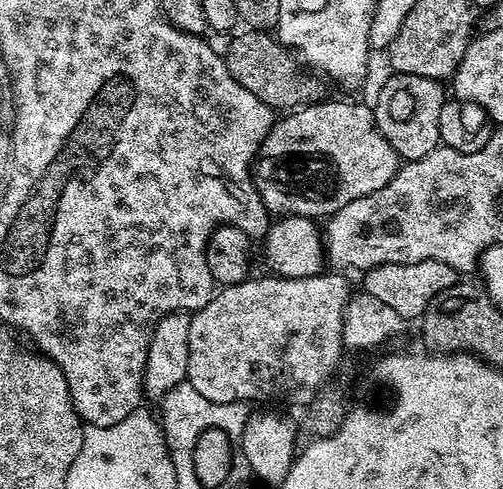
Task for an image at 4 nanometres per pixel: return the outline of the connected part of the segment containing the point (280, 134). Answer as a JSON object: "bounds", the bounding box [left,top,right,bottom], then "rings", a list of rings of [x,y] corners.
{"bounds":[254,100,400,220],"rings":[[[323,100],[279,117],[263,140],[260,154],[254,165],[254,179],[262,202],[275,211],[286,209],[284,211],[291,215],[315,220],[328,218],[344,208],[344,204],[352,204],[352,200],[384,188],[384,184],[393,180],[400,165],[392,144],[374,123],[373,109],[369,105],[361,106],[358,102]]]}

